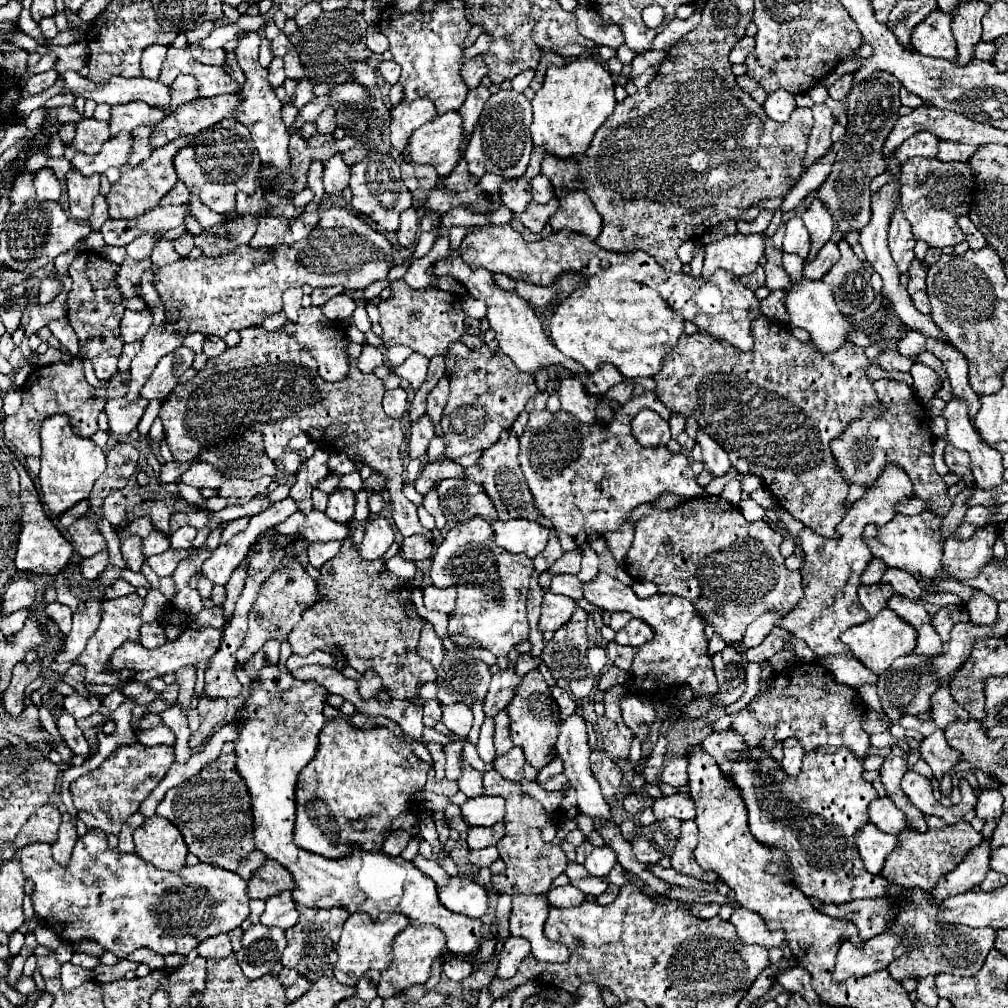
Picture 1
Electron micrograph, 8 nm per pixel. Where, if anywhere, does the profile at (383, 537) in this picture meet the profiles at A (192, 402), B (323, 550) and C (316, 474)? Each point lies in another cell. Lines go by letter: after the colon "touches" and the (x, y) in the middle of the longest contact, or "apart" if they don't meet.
A: touches (392, 525)
B: apart
C: apart

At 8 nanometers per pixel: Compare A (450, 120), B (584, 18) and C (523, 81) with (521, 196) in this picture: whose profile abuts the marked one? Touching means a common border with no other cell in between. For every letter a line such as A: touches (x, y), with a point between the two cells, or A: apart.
A: apart
B: apart
C: apart

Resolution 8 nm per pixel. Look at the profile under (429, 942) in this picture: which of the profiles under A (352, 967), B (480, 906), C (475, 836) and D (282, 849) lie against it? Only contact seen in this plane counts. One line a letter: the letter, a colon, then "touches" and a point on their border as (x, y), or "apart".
A: touches (391, 946)
B: apart
C: apart
D: touches (437, 928)

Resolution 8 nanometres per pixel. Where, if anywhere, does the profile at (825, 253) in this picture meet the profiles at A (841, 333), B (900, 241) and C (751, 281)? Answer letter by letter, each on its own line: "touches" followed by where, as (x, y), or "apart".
A: touches (812, 279)
B: apart
C: apart

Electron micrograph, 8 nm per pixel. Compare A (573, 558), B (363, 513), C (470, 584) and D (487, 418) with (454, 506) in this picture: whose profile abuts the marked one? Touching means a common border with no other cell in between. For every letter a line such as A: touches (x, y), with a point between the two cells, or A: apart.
A: apart
B: apart
C: touches (474, 518)
D: apart

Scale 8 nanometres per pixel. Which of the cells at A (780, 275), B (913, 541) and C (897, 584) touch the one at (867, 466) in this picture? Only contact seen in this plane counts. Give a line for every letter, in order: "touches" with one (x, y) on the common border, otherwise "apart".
A: apart
B: touches (934, 513)
C: apart

